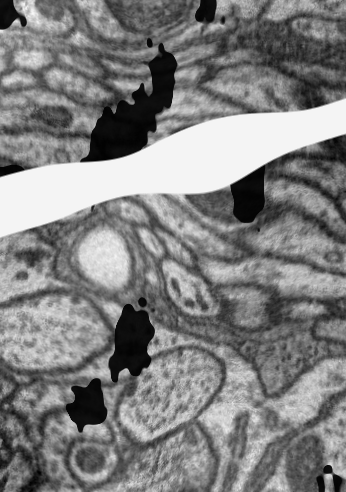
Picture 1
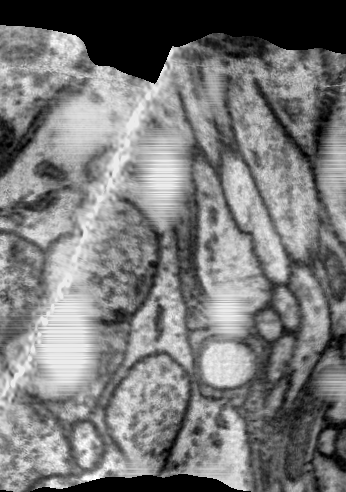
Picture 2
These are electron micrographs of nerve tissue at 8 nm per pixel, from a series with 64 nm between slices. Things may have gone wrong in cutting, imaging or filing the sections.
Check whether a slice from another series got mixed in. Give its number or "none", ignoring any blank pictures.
none

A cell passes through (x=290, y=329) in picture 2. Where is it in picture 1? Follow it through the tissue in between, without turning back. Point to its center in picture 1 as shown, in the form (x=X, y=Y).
(x=173, y=246)

